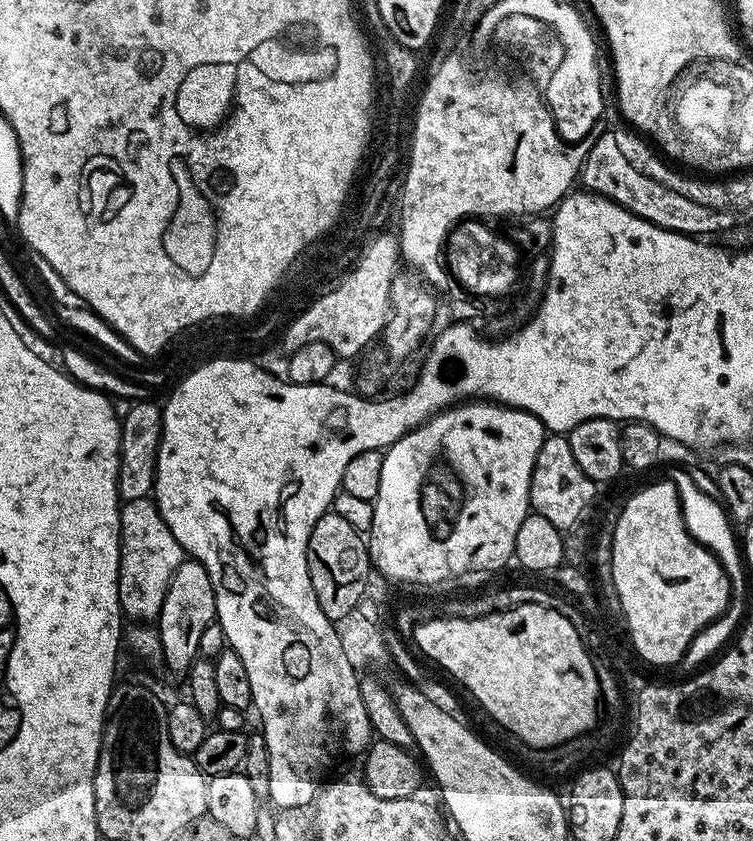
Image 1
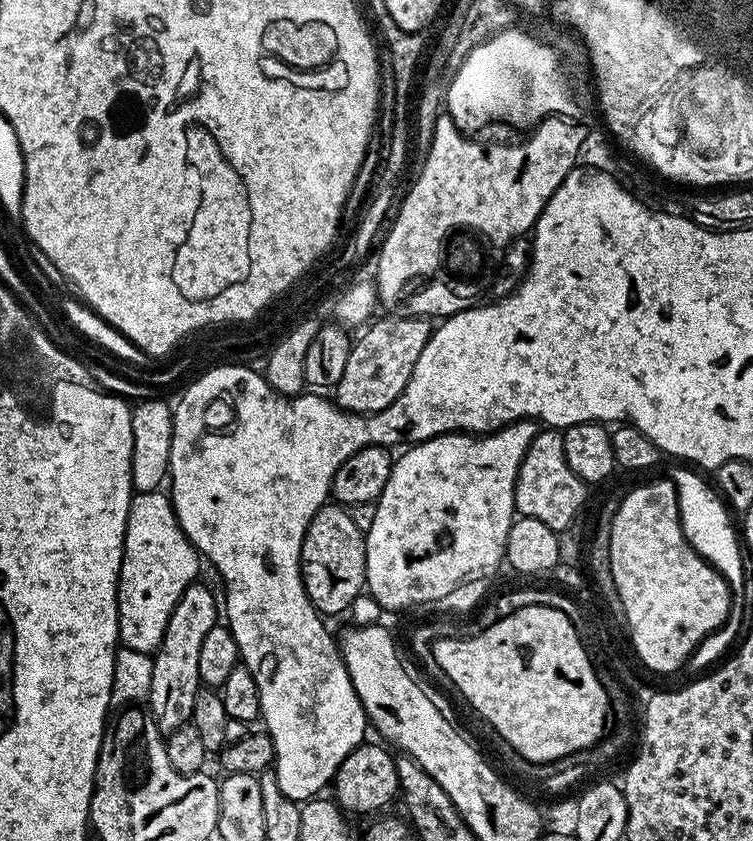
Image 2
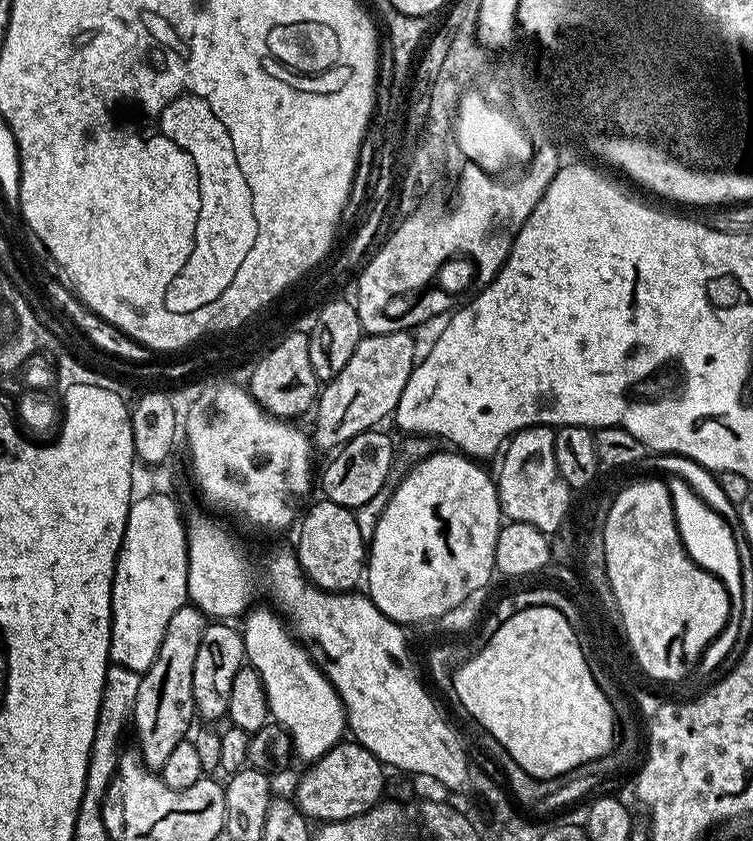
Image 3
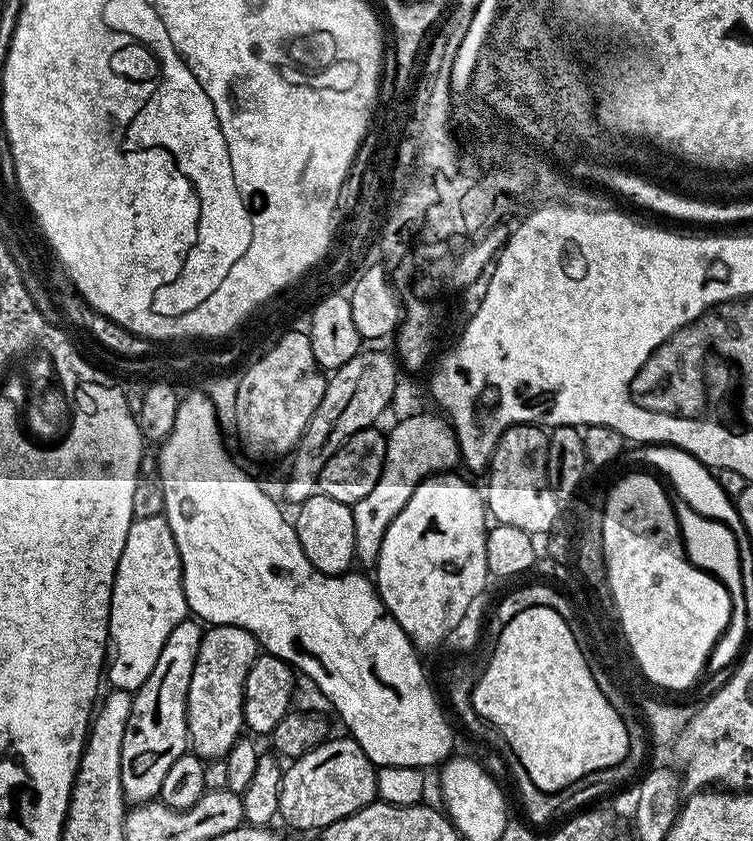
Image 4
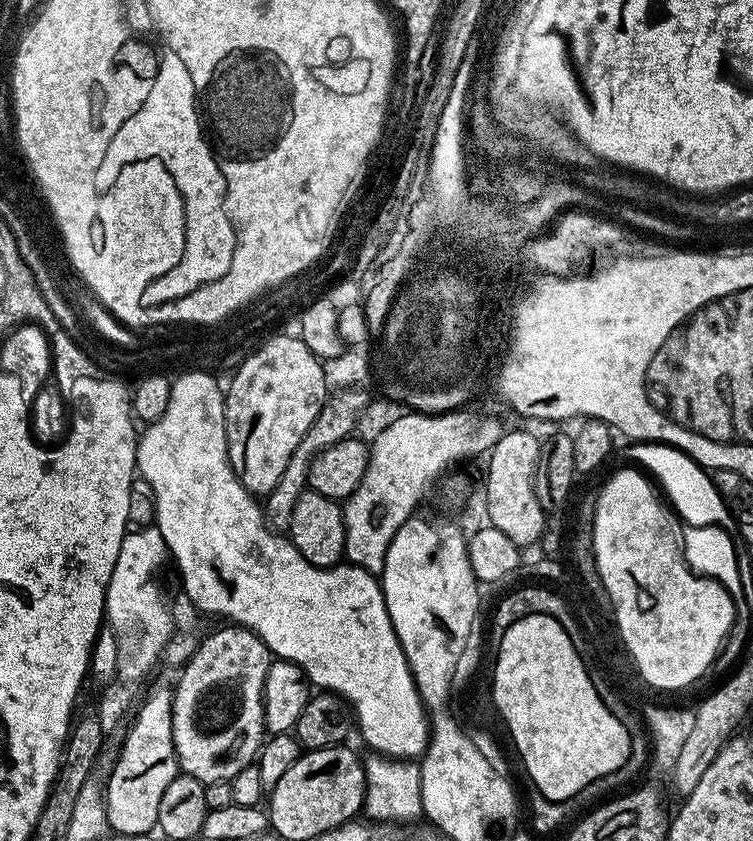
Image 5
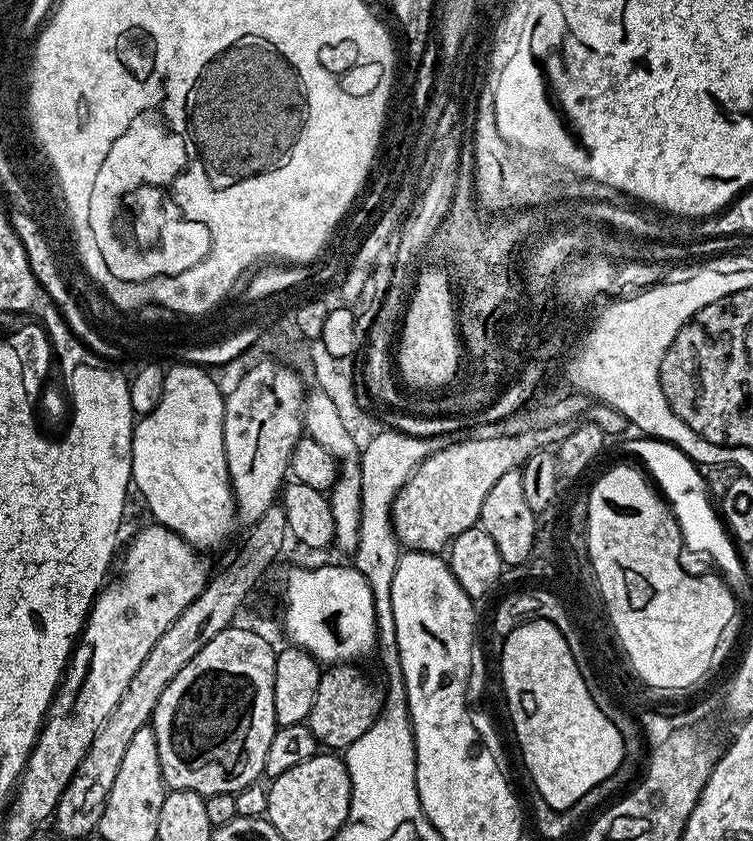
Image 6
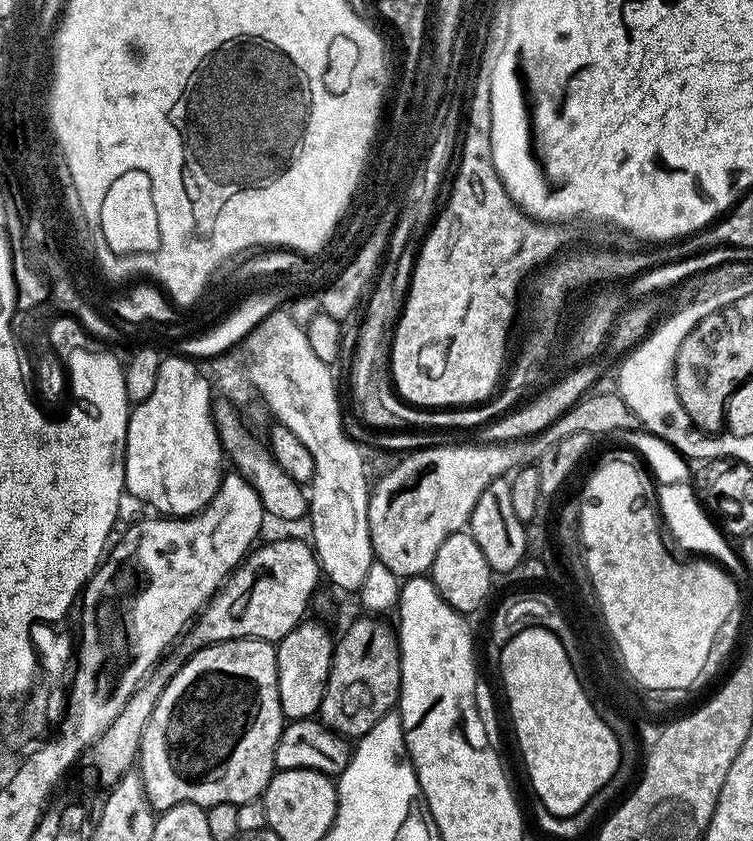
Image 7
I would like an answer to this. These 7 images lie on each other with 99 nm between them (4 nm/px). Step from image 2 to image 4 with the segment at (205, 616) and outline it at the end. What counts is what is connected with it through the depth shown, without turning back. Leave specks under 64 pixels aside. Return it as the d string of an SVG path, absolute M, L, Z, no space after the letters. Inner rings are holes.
M192 618L181 621L170 632L154 670L134 692L130 722L126 722L126 735L122 737L122 790L125 801L133 805L155 801L166 779L166 770L189 751L188 691L203 633L199 621Z

